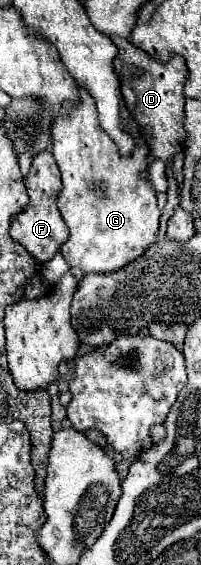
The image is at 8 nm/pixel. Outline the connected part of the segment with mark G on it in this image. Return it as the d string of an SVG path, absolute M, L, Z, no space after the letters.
M80 90L80 100L76 104L64 102L62 114L54 120L52 124L52 154L56 158L56 164L62 174L62 192L58 194L58 208L60 214L70 230L68 242L62 246L62 256L72 268L80 268L84 274L98 272L98 274L110 274L132 260L136 260L140 254L146 252L148 244L156 240L158 232L158 220L160 220L160 210L156 206L156 192L152 190L152 184L148 182L148 144L142 140L142 128L132 120L130 112L122 106L122 130L136 140L136 148L130 156L122 156L118 152L118 146L112 144L112 138L102 130L98 122L98 112L96 112L96 102L94 98L84 90Z

